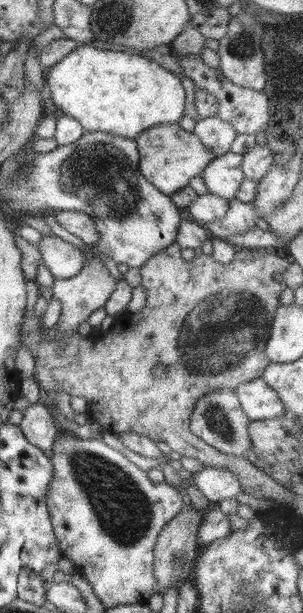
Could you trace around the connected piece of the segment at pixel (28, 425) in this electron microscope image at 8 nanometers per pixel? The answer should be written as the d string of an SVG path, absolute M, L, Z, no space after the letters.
M44 400L28 406L19 424L27 440L45 452L52 452L61 428L52 409Z

